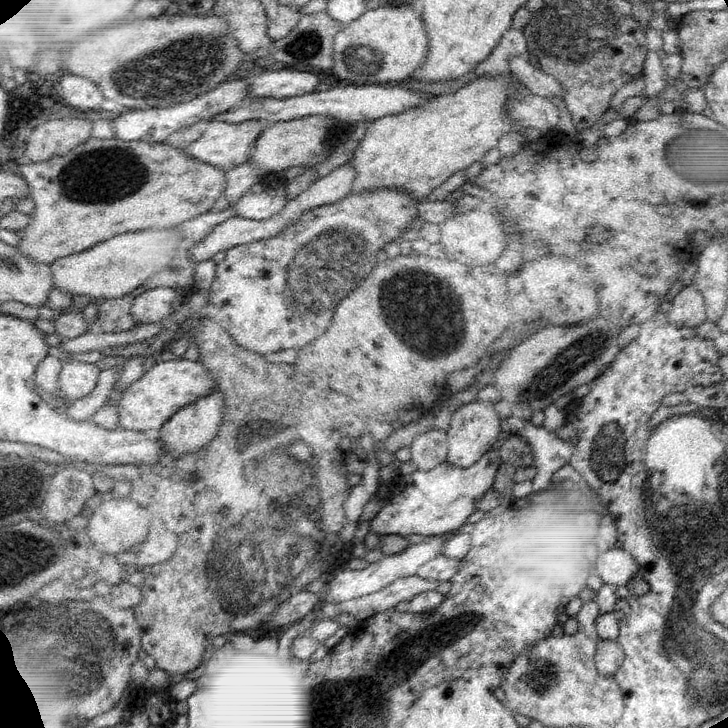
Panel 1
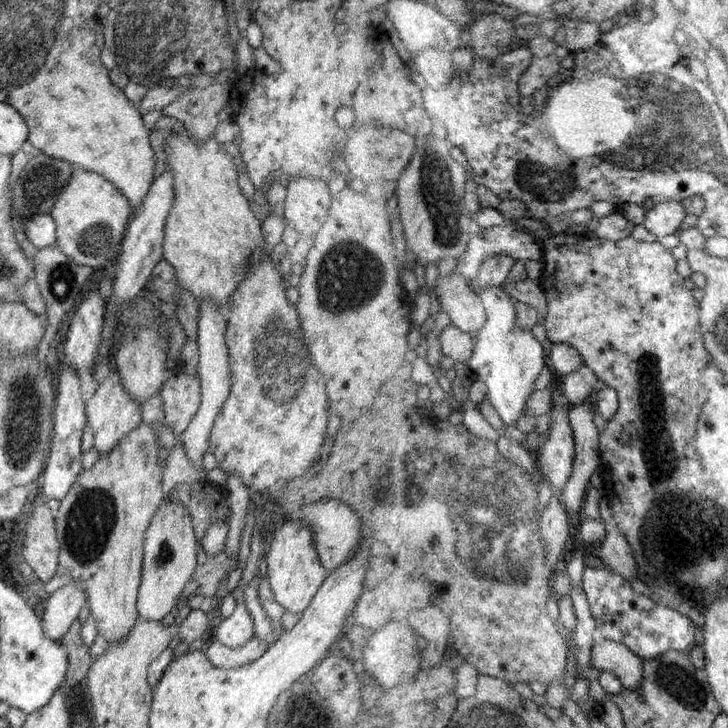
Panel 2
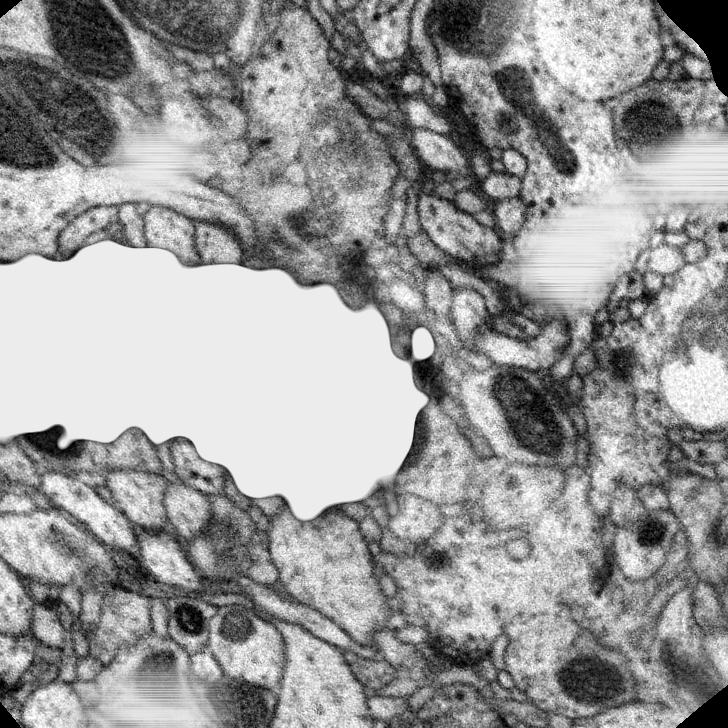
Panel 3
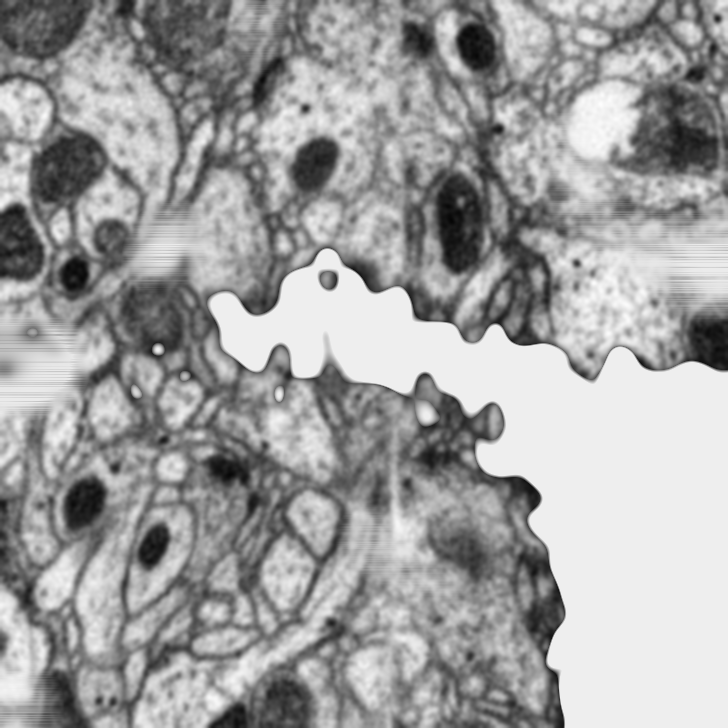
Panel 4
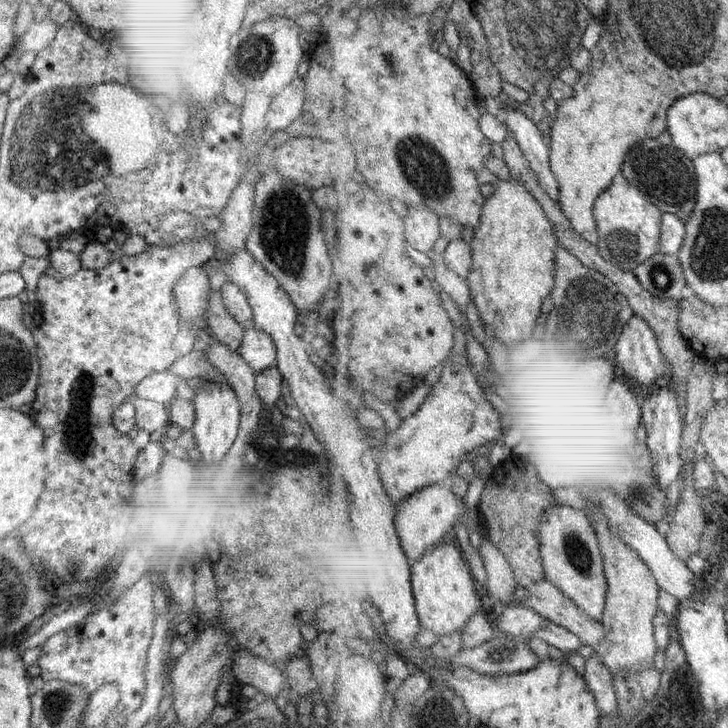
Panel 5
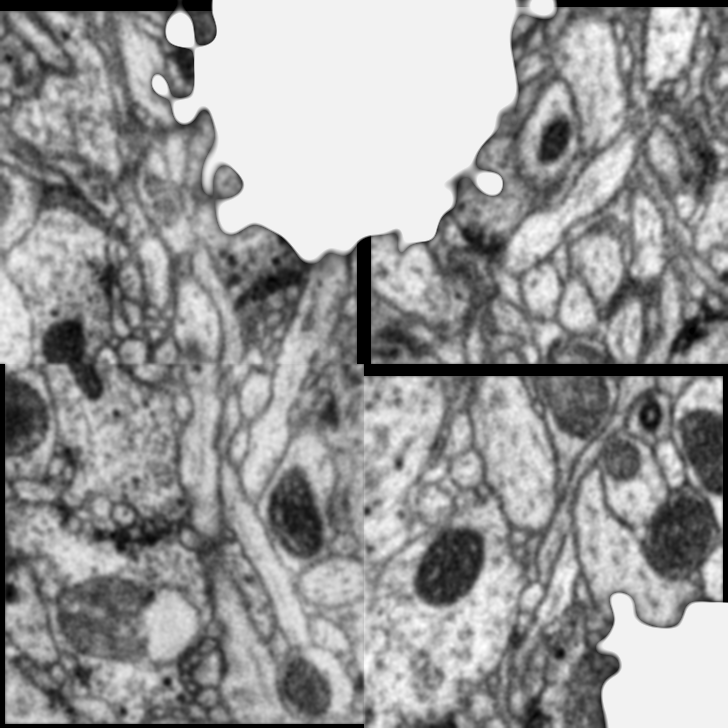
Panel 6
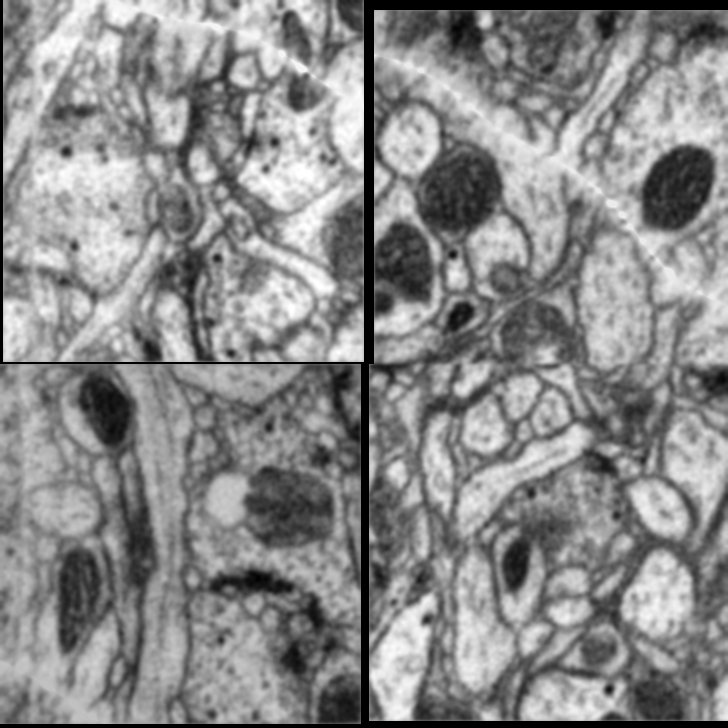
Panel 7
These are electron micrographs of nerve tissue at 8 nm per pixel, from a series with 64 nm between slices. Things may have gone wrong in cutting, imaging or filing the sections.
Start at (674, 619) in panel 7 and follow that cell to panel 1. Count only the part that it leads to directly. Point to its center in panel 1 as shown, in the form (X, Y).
(150, 401)

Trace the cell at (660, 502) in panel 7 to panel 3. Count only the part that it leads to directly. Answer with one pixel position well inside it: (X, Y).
(220, 254)

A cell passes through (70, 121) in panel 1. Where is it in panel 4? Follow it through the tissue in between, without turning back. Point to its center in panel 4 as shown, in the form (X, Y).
(36, 532)

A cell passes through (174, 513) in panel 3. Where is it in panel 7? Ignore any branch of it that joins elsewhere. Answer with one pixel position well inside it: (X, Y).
(524, 388)

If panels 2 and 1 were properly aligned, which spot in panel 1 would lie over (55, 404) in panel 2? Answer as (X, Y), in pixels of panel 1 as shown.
(197, 92)

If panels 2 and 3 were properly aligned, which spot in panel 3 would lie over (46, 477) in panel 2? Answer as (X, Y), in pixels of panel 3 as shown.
(55, 501)

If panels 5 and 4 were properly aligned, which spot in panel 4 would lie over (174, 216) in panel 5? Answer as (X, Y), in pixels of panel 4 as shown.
(554, 202)

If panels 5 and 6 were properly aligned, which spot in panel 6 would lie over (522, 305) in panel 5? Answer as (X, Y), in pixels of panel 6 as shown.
(520, 412)

